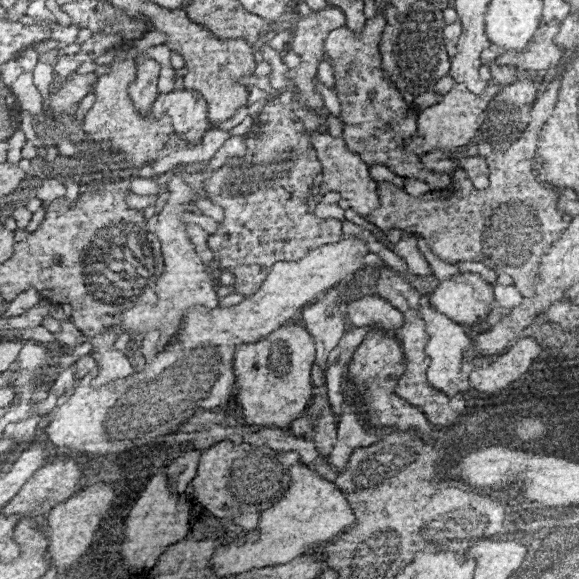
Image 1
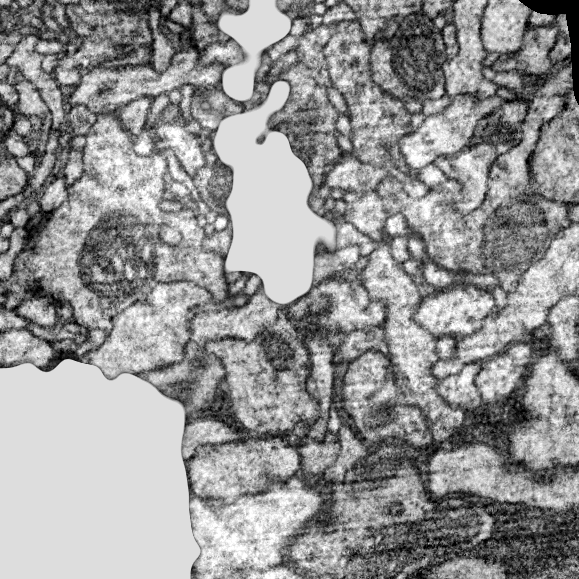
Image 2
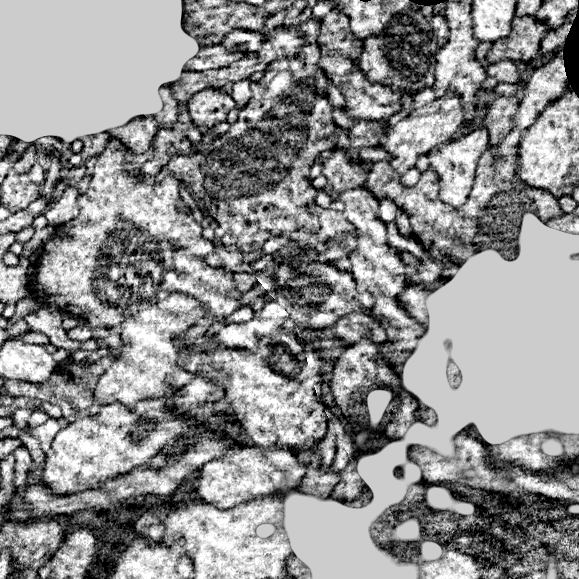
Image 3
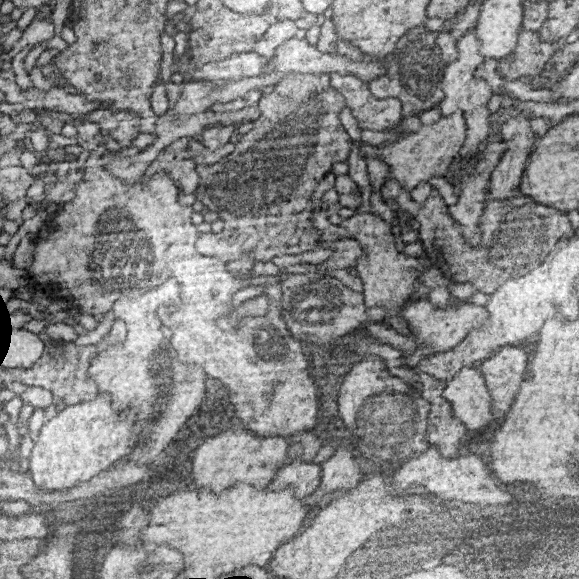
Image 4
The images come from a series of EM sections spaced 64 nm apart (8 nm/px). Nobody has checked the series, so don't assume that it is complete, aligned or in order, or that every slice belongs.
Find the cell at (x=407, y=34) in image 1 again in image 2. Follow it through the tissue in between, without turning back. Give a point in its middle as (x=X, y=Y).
(x=409, y=65)

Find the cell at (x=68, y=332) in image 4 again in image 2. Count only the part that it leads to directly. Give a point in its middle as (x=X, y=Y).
(x=44, y=311)

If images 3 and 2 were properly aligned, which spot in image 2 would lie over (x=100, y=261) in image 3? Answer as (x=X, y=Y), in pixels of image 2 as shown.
(x=91, y=248)

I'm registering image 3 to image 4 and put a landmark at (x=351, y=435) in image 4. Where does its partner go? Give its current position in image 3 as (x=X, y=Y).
(x=342, y=422)

